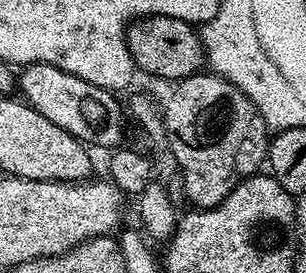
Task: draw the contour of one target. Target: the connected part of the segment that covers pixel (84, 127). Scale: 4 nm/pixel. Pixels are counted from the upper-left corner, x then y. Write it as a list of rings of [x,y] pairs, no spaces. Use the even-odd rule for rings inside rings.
[[[27,65],[19,73],[19,93],[25,104],[39,111],[43,119],[51,119],[55,127],[63,127],[63,131],[77,137],[86,146],[102,145],[109,151],[124,142],[121,140],[125,137],[127,117],[122,102],[120,105],[110,90],[87,83],[87,79],[79,79],[54,65]]]

